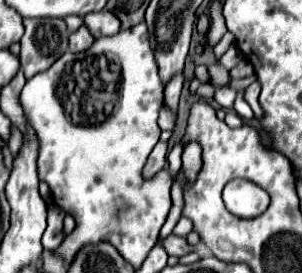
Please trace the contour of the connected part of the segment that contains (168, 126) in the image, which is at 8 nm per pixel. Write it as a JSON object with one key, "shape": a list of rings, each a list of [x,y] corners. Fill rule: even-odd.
{"shape":[[[164,105],[162,111],[160,111],[160,119],[158,119],[158,125],[162,131],[172,131],[174,129],[174,123],[176,123],[176,117],[172,115],[172,111]]]}

